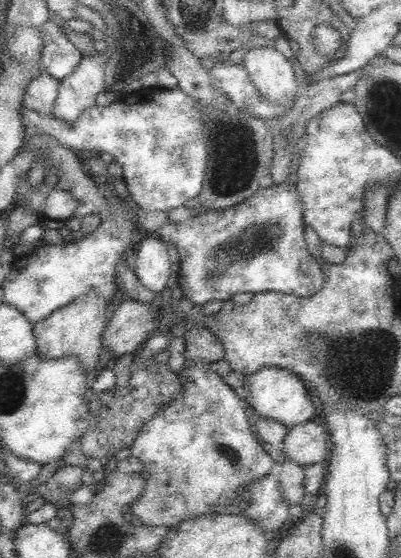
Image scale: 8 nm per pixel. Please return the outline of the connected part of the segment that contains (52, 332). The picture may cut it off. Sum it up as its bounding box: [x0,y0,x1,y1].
[33,292,108,372]

